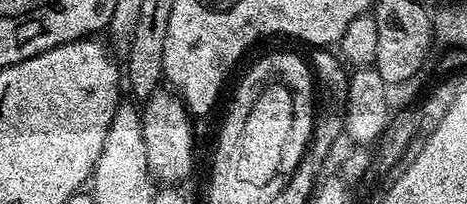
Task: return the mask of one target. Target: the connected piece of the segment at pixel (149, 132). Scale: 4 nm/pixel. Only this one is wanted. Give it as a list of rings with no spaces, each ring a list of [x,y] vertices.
[[[157,91],[141,105],[147,170],[156,182],[179,183],[175,181],[185,180],[191,173],[191,164],[195,161],[195,133],[191,130],[193,117],[178,93],[166,92]]]

